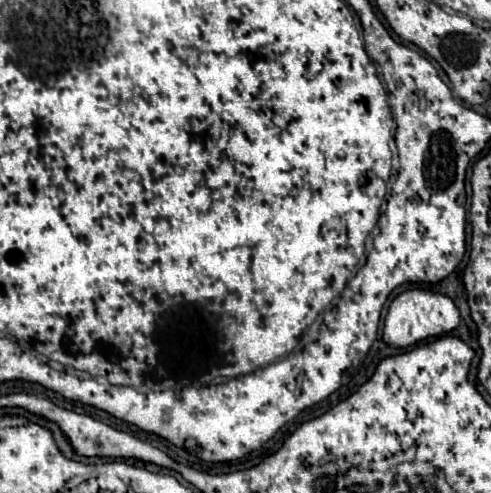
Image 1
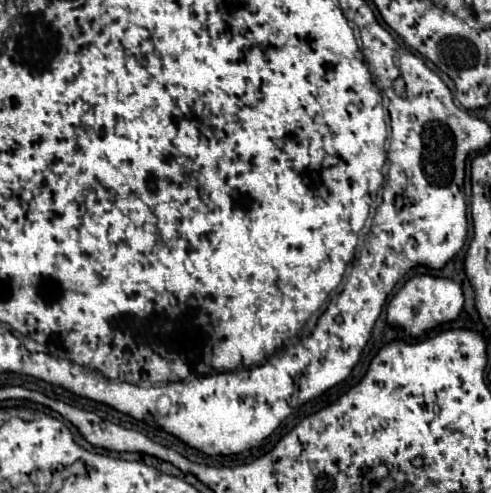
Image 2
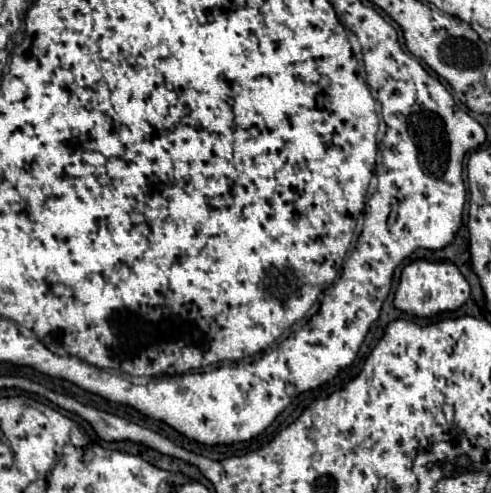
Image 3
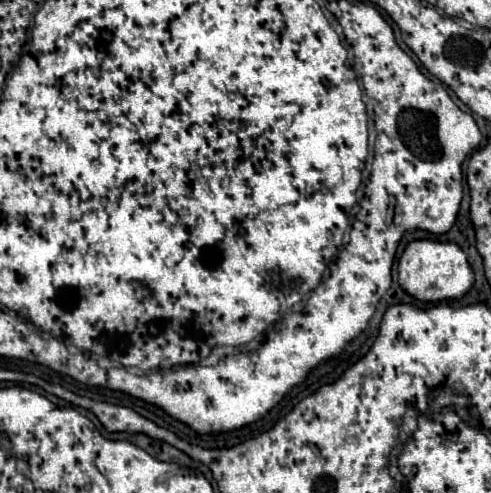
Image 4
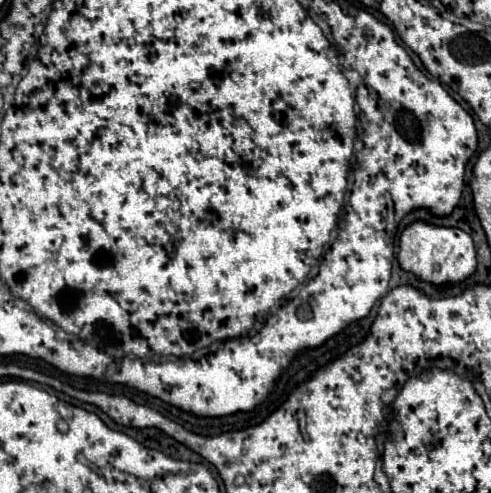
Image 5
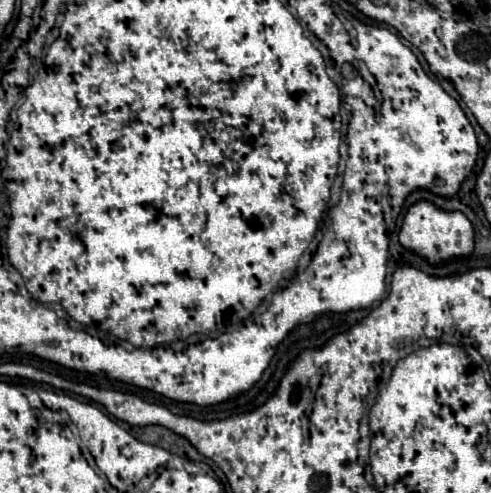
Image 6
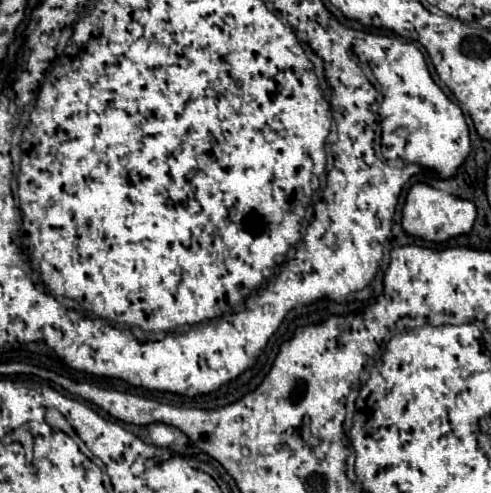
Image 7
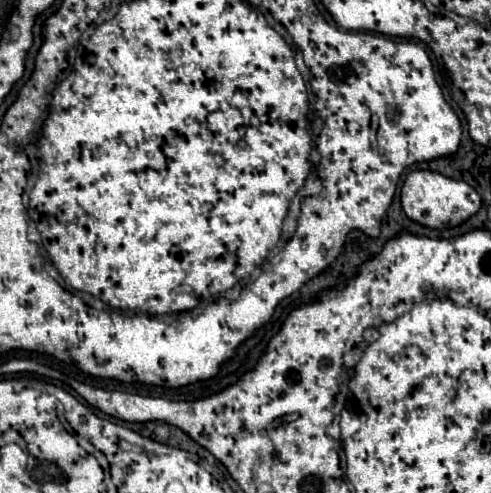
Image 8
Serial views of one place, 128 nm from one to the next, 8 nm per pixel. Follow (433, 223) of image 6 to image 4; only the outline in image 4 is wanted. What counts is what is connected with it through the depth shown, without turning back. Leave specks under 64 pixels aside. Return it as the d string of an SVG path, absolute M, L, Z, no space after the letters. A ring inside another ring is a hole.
M418 240L410 242L398 264L398 282L404 292L420 302L444 302L460 300L472 286L474 274L468 266L466 254L452 242Z

